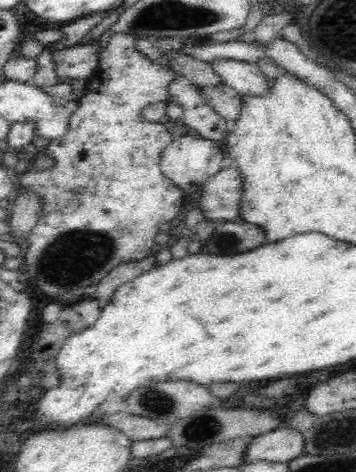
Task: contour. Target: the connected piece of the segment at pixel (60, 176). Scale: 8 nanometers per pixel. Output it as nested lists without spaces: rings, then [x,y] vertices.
[[[114,33],[110,37],[110,41],[108,41],[106,52],[101,54],[101,57],[99,58],[98,67],[93,71],[93,75],[90,81],[86,83],[85,94],[83,94],[83,96],[80,99],[78,99],[79,104],[78,104],[78,107],[75,108],[74,113],[72,113],[72,116],[70,117],[68,131],[66,131],[66,133],[64,134],[64,137],[60,137],[60,139],[51,139],[48,145],[46,145],[46,147],[43,147],[43,150],[41,151],[41,153],[38,153],[35,156],[36,158],[40,154],[50,155],[54,160],[53,167],[46,170],[26,170],[25,172],[22,172],[18,178],[18,183],[20,183],[21,188],[23,187],[23,189],[25,189],[26,191],[33,191],[33,193],[37,193],[37,195],[39,195],[42,198],[42,207],[41,207],[42,213],[40,214],[40,217],[38,218],[36,225],[34,225],[34,227],[32,227],[32,229],[30,230],[30,233],[28,234],[28,239],[26,239],[26,243],[28,243],[28,249],[26,249],[26,251],[22,253],[24,265],[23,265],[23,268],[21,269],[21,276],[19,277],[18,280],[20,282],[28,281],[28,283],[34,283],[34,287],[38,287],[38,291],[40,291],[40,293],[44,293],[44,295],[48,295],[48,297],[54,297],[54,299],[58,299],[58,301],[64,301],[66,297],[70,299],[70,297],[72,296],[69,294],[69,291],[72,291],[72,289],[74,289],[74,291],[80,291],[80,289],[86,289],[90,291],[91,288],[96,283],[98,283],[98,281],[100,281],[100,279],[104,279],[104,275],[108,275],[108,273],[110,273],[112,269],[118,267],[118,265],[121,265],[121,263],[134,262],[136,260],[144,259],[144,257],[148,257],[149,255],[155,254],[155,251],[157,248],[156,248],[156,244],[154,243],[154,237],[156,237],[156,235],[158,235],[158,232],[160,231],[158,226],[160,225],[160,223],[163,223],[165,221],[171,221],[172,219],[176,218],[178,213],[182,211],[182,202],[185,199],[184,192],[179,187],[176,187],[170,181],[170,179],[168,179],[165,175],[162,175],[161,167],[159,164],[161,153],[166,149],[166,147],[169,146],[169,143],[173,139],[173,136],[172,134],[170,134],[170,131],[168,131],[167,125],[164,125],[161,122],[155,122],[155,123],[148,122],[144,120],[144,118],[142,118],[142,115],[141,115],[141,111],[143,107],[146,107],[146,105],[150,105],[152,103],[158,103],[160,101],[165,101],[167,99],[167,97],[169,96],[168,89],[170,85],[172,85],[173,79],[177,78],[177,74],[176,72],[174,72],[174,70],[172,70],[172,68],[170,68],[170,66],[168,66],[168,64],[160,65],[159,63],[154,63],[153,61],[150,61],[147,57],[145,57],[145,55],[142,55],[140,52],[138,52],[138,48],[136,48],[137,40],[138,39],[135,37],[132,37],[132,35],[128,35],[128,33]]]

